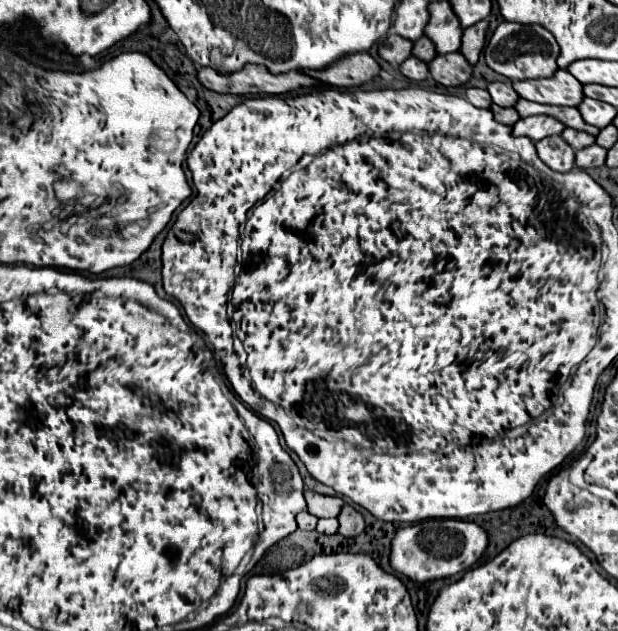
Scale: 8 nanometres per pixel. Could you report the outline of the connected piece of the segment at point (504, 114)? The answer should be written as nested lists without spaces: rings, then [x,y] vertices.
[[[491,104],[489,110],[493,112],[495,120],[501,122],[501,124],[507,124],[507,126],[513,126],[517,120],[519,120],[519,114],[515,112],[515,108],[501,108],[497,104]]]

